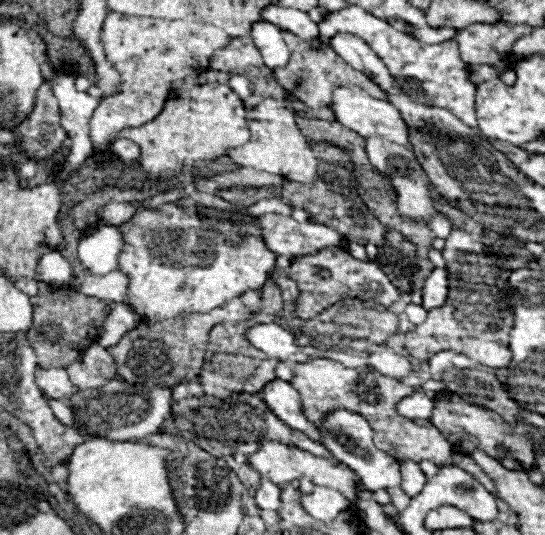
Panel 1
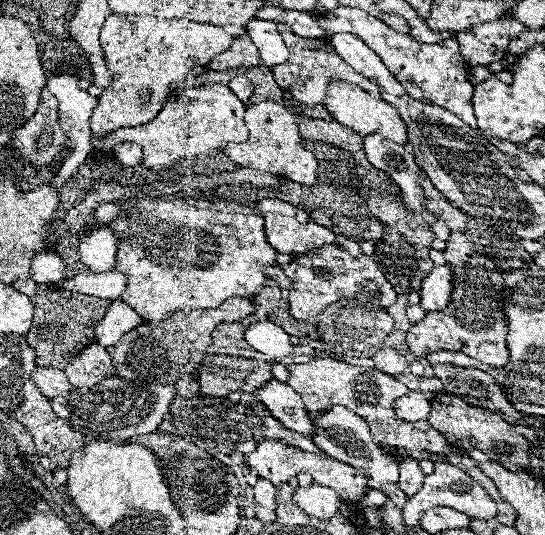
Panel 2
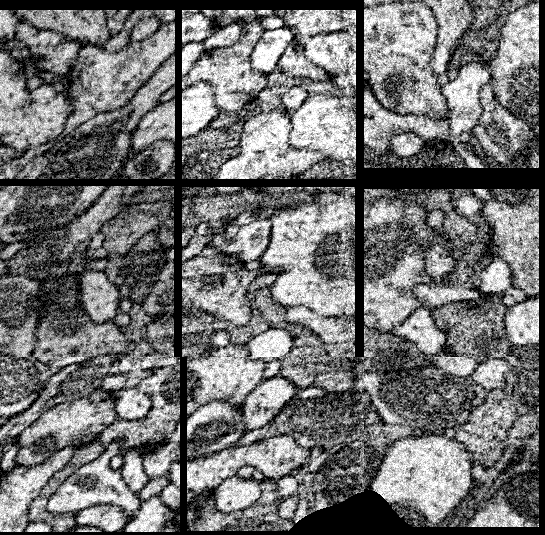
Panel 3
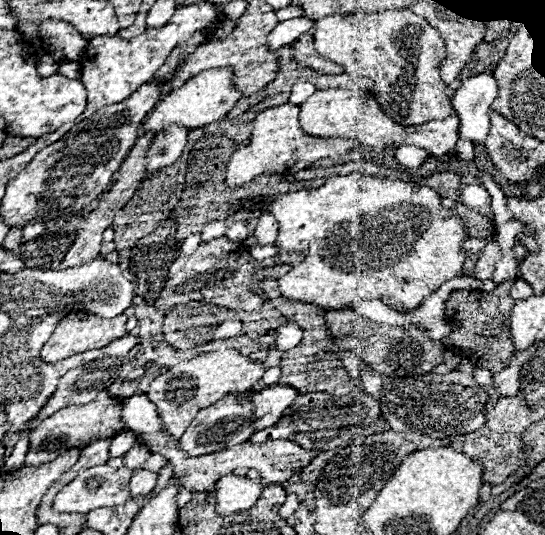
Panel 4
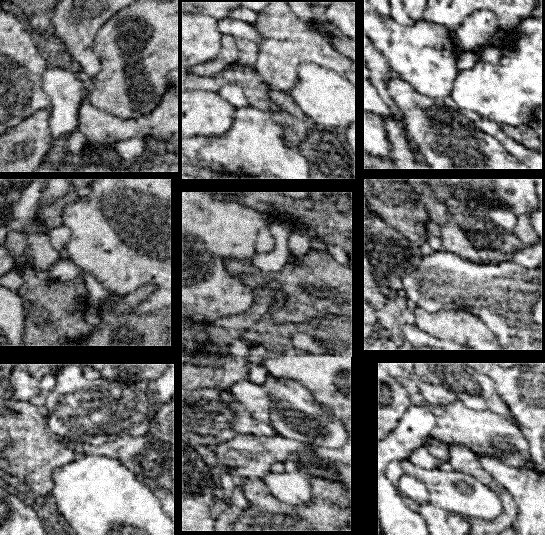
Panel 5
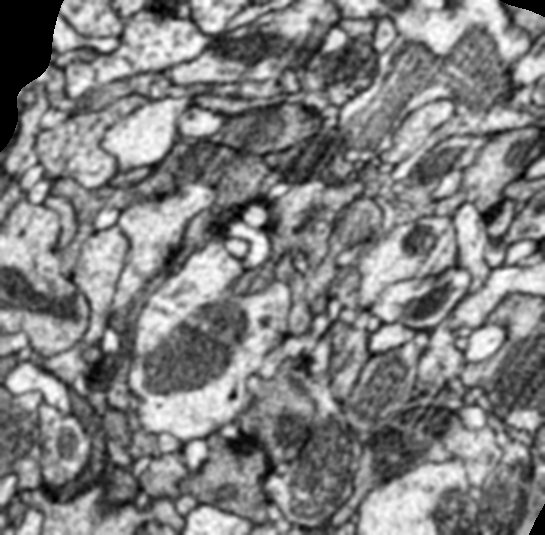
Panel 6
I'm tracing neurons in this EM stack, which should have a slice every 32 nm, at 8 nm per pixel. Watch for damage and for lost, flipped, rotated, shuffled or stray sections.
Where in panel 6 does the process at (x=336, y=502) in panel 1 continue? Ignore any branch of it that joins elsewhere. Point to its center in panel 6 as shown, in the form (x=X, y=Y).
(x=485, y=341)

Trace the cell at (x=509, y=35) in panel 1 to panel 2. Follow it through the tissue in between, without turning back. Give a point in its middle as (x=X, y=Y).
(x=483, y=44)

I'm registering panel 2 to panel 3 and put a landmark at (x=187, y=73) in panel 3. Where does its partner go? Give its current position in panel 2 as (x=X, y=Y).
(x=349, y=64)

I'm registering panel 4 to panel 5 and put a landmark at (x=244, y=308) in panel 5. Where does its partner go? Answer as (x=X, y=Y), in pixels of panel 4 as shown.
(x=289, y=295)

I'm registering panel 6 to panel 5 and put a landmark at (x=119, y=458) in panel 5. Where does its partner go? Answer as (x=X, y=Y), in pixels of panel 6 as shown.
(x=373, y=479)

